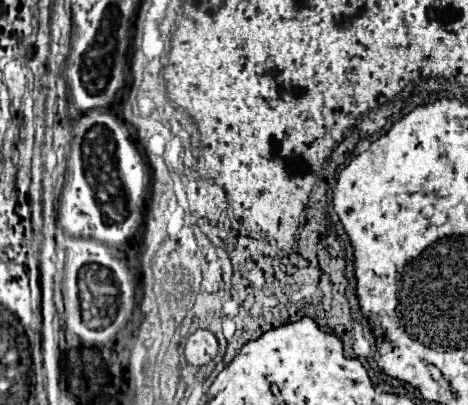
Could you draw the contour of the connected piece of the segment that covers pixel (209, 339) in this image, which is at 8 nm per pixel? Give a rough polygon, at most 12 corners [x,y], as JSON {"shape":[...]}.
{"shape":[[198,329],[188,337],[184,355],[190,365],[216,357],[214,333]]}

